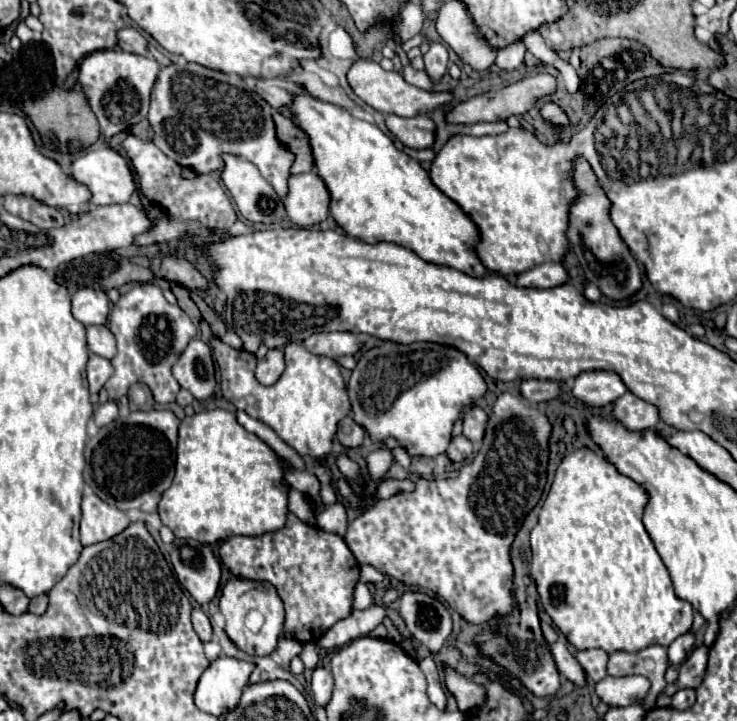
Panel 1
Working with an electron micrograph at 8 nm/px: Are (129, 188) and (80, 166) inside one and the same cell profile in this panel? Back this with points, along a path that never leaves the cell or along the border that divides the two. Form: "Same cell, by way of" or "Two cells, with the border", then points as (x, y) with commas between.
Same cell, by way of (126, 185)

